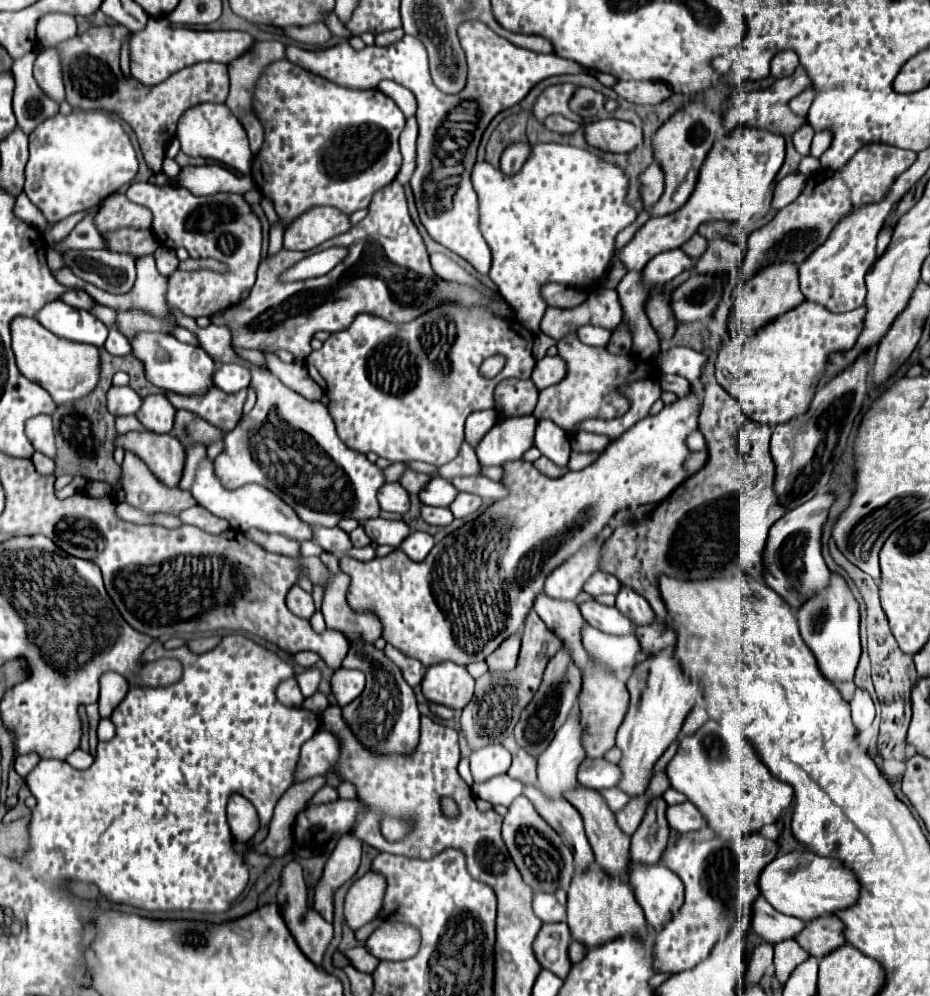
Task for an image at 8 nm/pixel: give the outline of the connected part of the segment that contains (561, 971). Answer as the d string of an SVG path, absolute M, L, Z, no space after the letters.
M566 923L544 925L534 941L534 953L544 969L550 969L560 979L566 979L572 963L568 957L568 945L572 941L570 929Z

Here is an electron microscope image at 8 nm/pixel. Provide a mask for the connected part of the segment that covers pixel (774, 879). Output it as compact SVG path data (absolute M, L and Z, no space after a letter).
M790 851L778 855L770 865L764 867L758 879L762 897L780 913L798 917L802 921L816 919L836 909L850 907L858 899L858 881L840 861L814 855L810 851Z

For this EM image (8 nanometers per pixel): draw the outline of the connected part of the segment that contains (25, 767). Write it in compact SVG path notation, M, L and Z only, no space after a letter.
M34 753L18 755L14 760L13 767L20 777L25 778L38 765L38 761L40 761L40 757Z

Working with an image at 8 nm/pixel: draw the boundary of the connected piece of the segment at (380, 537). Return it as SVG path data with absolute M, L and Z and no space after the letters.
M378 517L374 521L366 521L364 529L366 529L366 535L376 545L390 545L394 549L398 549L400 543L412 533L404 521L390 521L390 519L382 519L382 517Z

